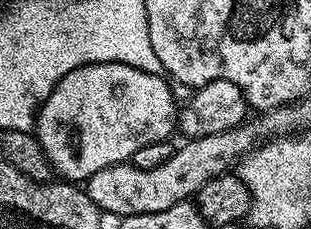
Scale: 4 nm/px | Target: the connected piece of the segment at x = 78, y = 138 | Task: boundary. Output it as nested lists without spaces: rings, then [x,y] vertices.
[[[114,61],[82,65],[66,74],[37,109],[36,137],[53,171],[67,181],[85,182],[96,170],[104,170],[104,166],[127,163],[140,146],[169,141],[170,135],[175,135],[180,111],[179,105],[174,105],[174,92],[169,86],[161,75]]]

